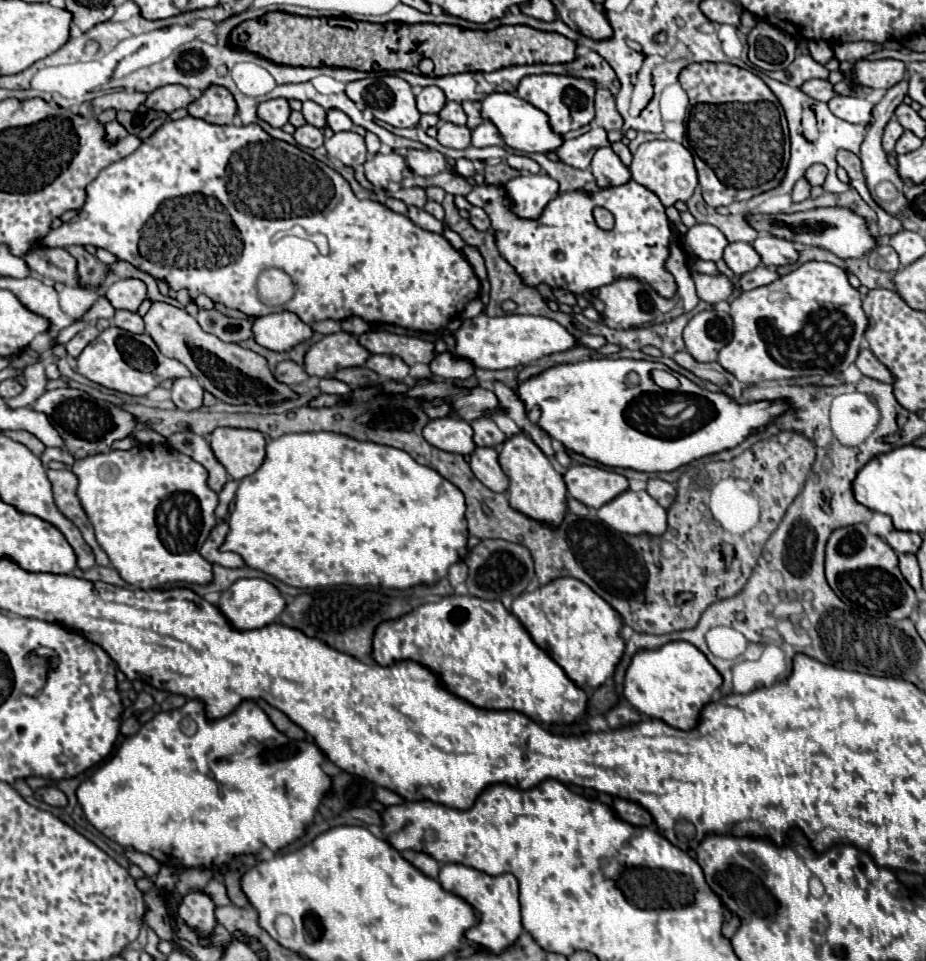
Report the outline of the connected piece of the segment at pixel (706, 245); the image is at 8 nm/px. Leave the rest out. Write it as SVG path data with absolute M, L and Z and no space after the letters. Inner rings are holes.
M694 224L684 234L686 252L702 260L712 260L712 262L720 260L726 244L728 244L726 236L712 224Z

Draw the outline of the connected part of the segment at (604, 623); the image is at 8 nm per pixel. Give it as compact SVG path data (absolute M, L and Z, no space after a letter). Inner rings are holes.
M564 576L550 580L538 590L524 592L512 602L512 614L520 618L532 640L546 650L578 686L602 686L612 678L624 654L624 638L620 636L622 616L582 580Z

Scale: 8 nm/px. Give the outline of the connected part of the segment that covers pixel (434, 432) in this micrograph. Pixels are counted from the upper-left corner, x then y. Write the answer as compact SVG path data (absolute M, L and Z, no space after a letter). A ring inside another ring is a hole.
M456 416L446 418L434 418L424 426L424 438L428 444L456 454L472 454L474 442L472 442L472 428L466 420Z

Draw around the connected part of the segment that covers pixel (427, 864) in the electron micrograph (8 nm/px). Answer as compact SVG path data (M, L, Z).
M404 850L402 856L412 862L418 870L422 870L426 876L430 878L438 878L438 870L440 870L440 862L432 860L432 856L424 854L424 852L412 852L412 850Z

